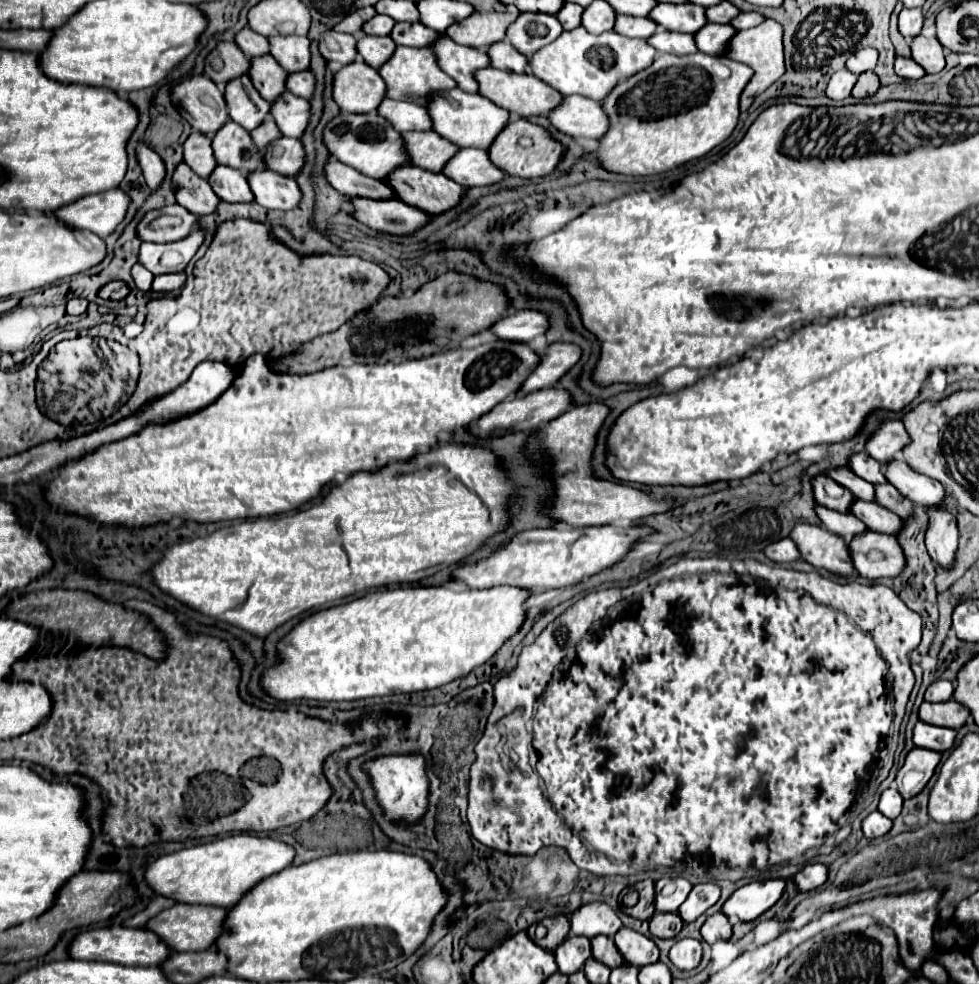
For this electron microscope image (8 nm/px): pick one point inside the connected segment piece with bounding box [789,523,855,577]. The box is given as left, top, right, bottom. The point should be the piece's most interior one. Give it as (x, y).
(823, 550)

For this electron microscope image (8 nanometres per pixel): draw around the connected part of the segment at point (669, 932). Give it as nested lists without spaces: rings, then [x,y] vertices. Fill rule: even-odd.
[[[655,913],[649,919],[649,931],[661,939],[673,939],[683,927],[683,921],[677,913]]]

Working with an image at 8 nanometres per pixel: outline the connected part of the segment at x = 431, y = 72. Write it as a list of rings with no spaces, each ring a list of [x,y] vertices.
[[[397,47],[395,53],[391,55],[391,59],[379,67],[379,73],[387,85],[389,99],[411,101],[411,103],[417,103],[423,107],[427,105],[427,99],[431,93],[439,93],[439,91],[447,91],[447,89],[457,87],[455,81],[451,77],[447,77],[447,73],[443,73],[437,67],[437,61],[435,61],[431,49],[427,49],[427,47],[423,47],[423,49]]]

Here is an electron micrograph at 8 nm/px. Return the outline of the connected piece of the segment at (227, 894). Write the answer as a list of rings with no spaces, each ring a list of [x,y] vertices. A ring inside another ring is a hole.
[[[229,835],[211,843],[187,847],[169,855],[161,855],[145,867],[147,885],[161,897],[189,905],[235,905],[251,885],[291,865],[295,849],[269,839],[253,835]]]

